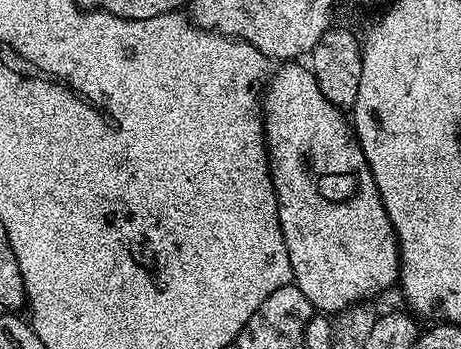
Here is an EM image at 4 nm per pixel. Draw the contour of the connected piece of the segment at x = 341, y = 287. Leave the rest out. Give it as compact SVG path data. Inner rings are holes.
M285 62L281 68L268 77L263 88L263 115L265 118L265 146L269 149L271 157L271 171L273 174L273 189L277 195L279 206L279 226L283 230L283 238L287 242L287 254L291 258L291 270L293 271L292 283L297 285L303 294L307 294L307 302L313 304L314 309L321 314L336 314L352 304L360 304L368 301L369 296L381 292L398 283L401 270L401 252L397 248L397 235L391 226L391 218L381 201L379 190L375 186L375 178L369 169L367 158L363 154L361 145L357 143L357 137L353 125L347 119L342 109L335 107L327 98L323 98L323 90L319 90L319 82L313 76L312 67L301 62Z

